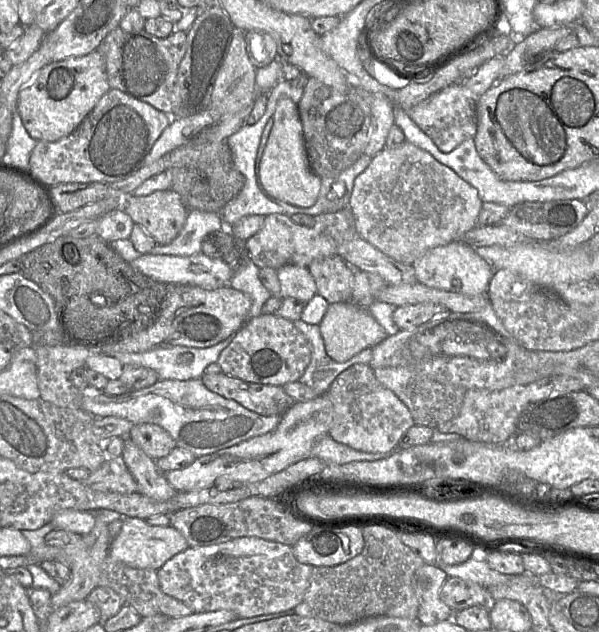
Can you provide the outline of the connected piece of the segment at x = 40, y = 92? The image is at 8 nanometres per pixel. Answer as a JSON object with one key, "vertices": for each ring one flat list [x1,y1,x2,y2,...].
{"vertices":[[95,50,84,56,48,62,21,88,17,110,32,138,55,142,74,132,110,89,105,60]]}

